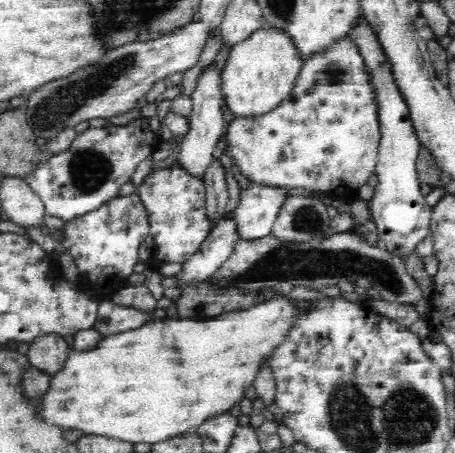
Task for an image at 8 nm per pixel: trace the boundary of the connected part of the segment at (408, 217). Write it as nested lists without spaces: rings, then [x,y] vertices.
[[[358,18],[356,26],[348,34],[357,41],[357,45],[361,48],[362,56],[366,59],[366,64],[369,65],[373,73],[374,84],[377,85],[378,100],[381,101],[381,139],[378,149],[378,160],[375,168],[375,174],[379,178],[379,184],[375,187],[374,194],[369,200],[370,212],[372,220],[377,224],[377,235],[379,236],[380,244],[390,252],[402,257],[405,253],[410,253],[416,248],[416,244],[428,234],[430,231],[432,209],[426,205],[424,195],[420,192],[418,177],[416,174],[416,163],[421,151],[420,143],[414,135],[414,127],[410,121],[409,112],[407,111],[406,103],[402,99],[402,95],[398,94],[396,83],[392,81],[392,73],[390,73],[390,65],[370,29],[370,25],[362,18]]]

